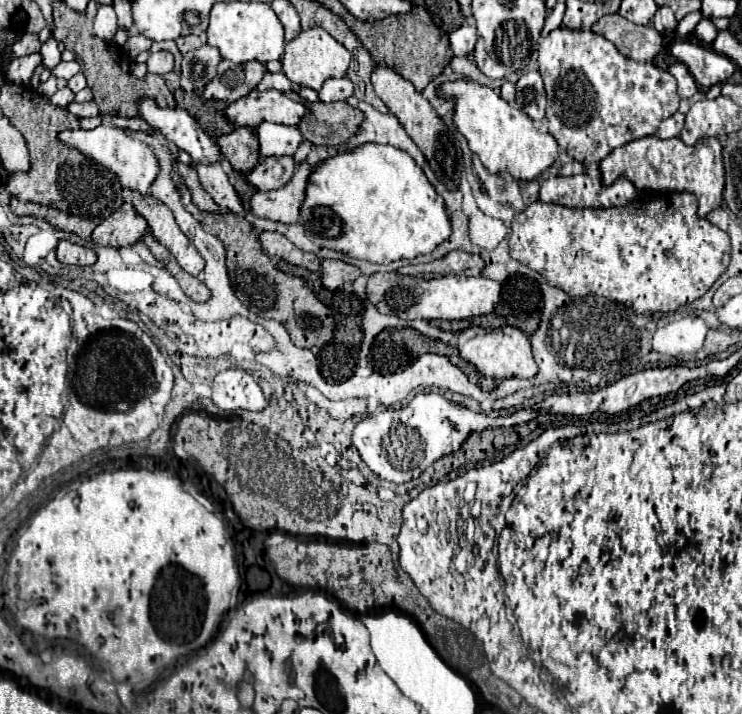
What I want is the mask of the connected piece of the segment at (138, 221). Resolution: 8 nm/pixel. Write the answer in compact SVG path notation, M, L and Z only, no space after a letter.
M123 203L121 209L97 225L91 239L95 245L119 249L137 243L147 233L147 229L147 221L135 211L135 207L131 203Z

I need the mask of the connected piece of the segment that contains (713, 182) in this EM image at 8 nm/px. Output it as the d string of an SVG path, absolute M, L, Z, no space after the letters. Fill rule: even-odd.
M655 135L641 137L613 149L601 161L601 175L607 185L615 183L617 177L627 177L639 191L689 191L699 199L699 217L705 217L721 205L725 189L721 143L715 137L703 137L695 145L685 145L679 137L667 141Z

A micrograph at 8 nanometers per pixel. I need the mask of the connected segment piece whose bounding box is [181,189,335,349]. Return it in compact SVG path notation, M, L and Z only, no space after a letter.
M183 191L183 205L185 209L199 219L203 229L207 233L213 233L219 237L225 247L227 247L227 269L231 273L231 283L235 285L237 297L247 305L247 309L263 319L275 319L283 323L291 335L291 341L297 347L323 347L325 343L331 341L335 333L335 319L325 303L321 303L315 293L307 287L303 279L285 275L279 271L269 255L261 249L259 235L255 233L253 225L243 219L243 215L237 213L205 213L201 211L193 201L187 191Z

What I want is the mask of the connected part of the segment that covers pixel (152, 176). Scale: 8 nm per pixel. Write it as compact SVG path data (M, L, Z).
M97 127L91 131L85 131L85 129L63 131L59 135L59 139L69 147L77 147L83 155L91 157L93 161L101 163L103 167L111 169L119 177L119 181L125 189L133 189L143 195L149 193L149 187L153 185L153 181L157 179L157 175L161 171L161 165L159 165L157 157L153 155L153 151L145 143L129 137L123 129L117 129L117 127Z

